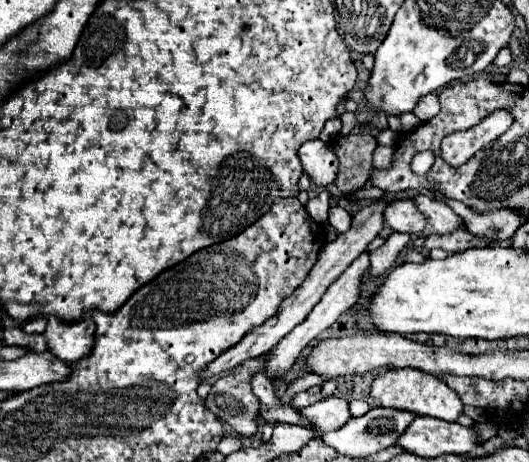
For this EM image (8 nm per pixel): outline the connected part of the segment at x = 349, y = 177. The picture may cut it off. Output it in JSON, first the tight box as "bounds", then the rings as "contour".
{"bounds":[334,134,376,196],"contour":[[[348,134],[334,140],[334,152],[340,160],[338,176],[334,184],[348,196],[354,190],[362,188],[370,178],[372,170],[372,152],[376,148],[376,138],[370,134]]]}

